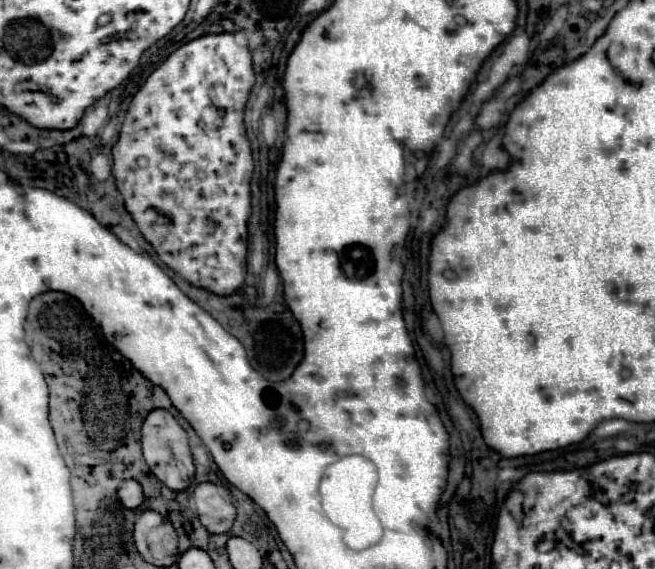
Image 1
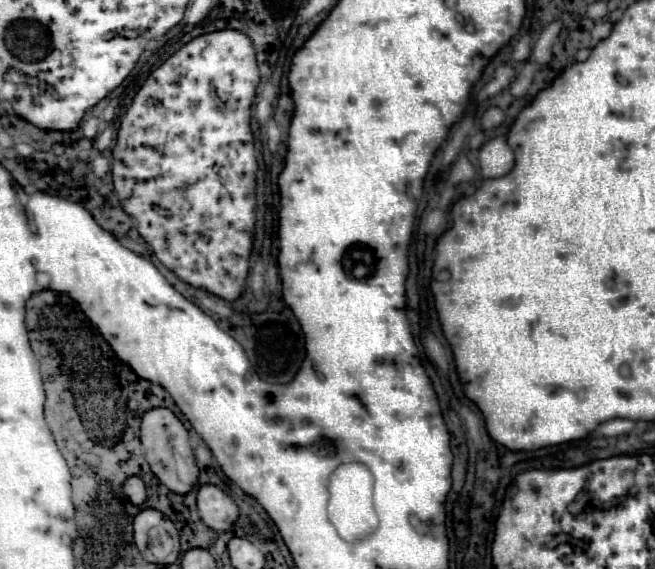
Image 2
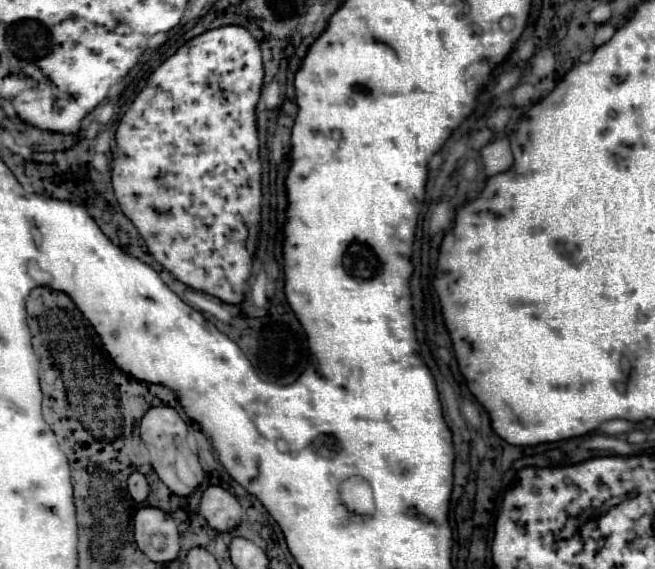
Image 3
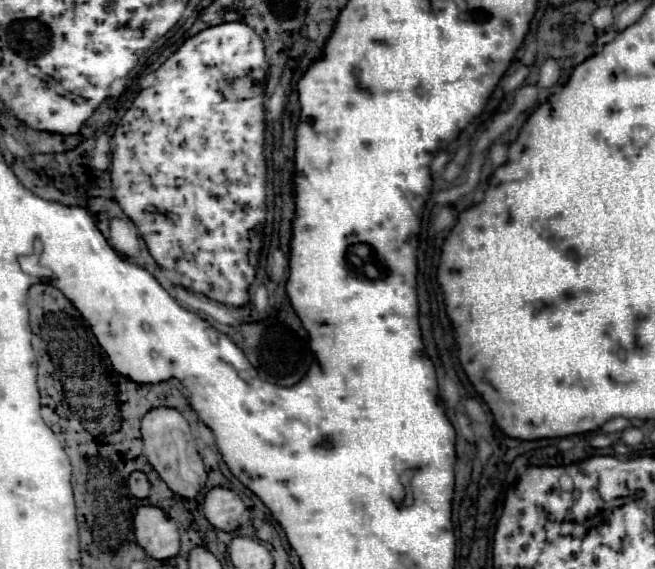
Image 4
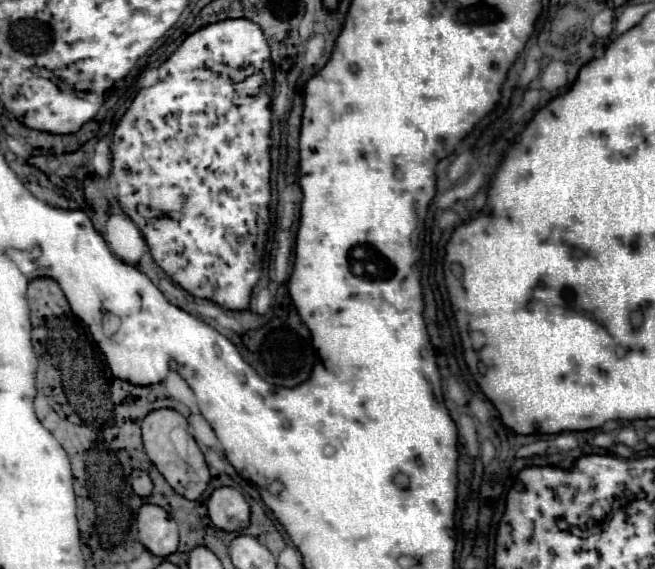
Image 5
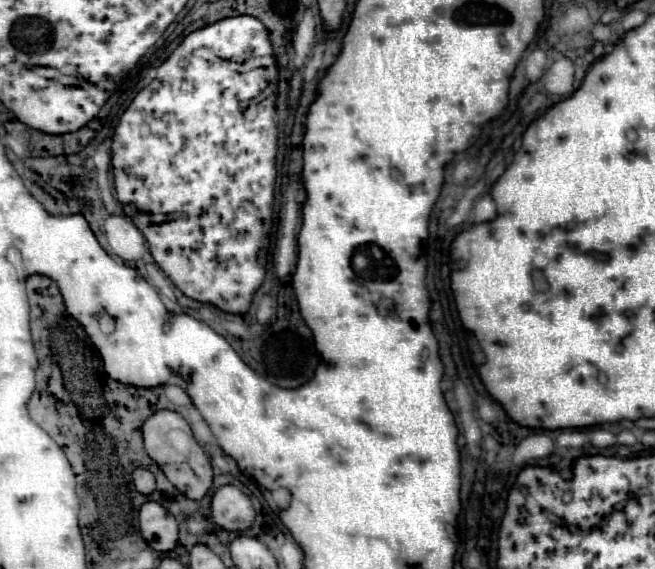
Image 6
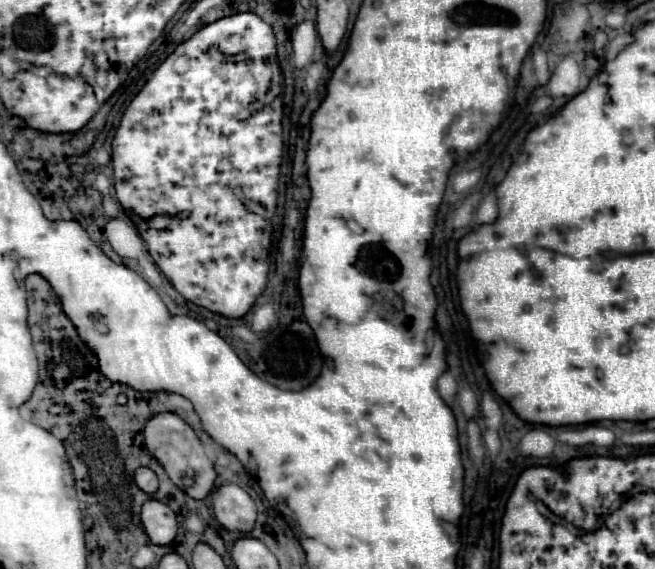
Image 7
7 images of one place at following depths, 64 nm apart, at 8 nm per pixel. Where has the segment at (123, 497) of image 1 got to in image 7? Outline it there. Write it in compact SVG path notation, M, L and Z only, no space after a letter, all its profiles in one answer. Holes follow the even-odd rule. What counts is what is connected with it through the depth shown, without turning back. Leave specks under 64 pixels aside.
M138 468L134 474L134 480L148 494L154 494L158 490L158 478L150 468Z

